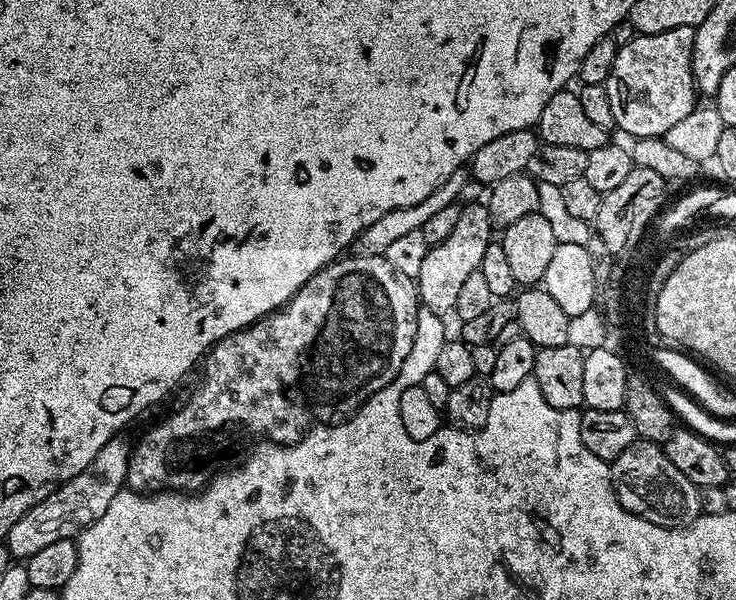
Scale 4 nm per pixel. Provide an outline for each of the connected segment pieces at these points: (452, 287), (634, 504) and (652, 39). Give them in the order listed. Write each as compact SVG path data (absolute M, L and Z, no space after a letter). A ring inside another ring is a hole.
M477 202L461 207L453 232L442 242L429 247L426 258L422 261L422 270L418 270L414 277L420 303L427 311L447 314L455 309L466 278L480 270L482 254L486 254L486 246L494 242L492 232L494 233L494 225L487 203Z
M638 438L630 446L626 446L626 450L622 450L622 454L618 454L616 460L611 461L610 467L612 485L618 502L630 514L646 518L646 522L654 522L654 526L663 528L684 528L702 515L696 484L690 482L690 478L686 478L686 474L682 474L682 470L678 470L678 466L674 466L674 462L670 462L670 458L664 453L661 445L651 444L649 440Z
M678 26L662 34L633 35L630 42L617 47L614 66L608 75L606 87L610 94L610 107L614 109L614 122L619 131L629 132L629 137L632 138L642 136L662 138L670 130L670 126L676 125L681 118L686 118L686 114L690 114L698 107L698 93L692 73L692 51L695 37L695 28Z

